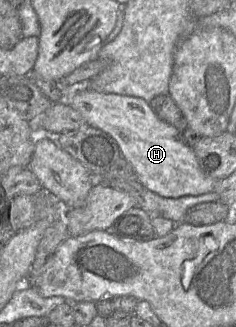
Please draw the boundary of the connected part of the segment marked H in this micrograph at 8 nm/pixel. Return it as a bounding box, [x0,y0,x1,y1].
[65,89,217,198]

